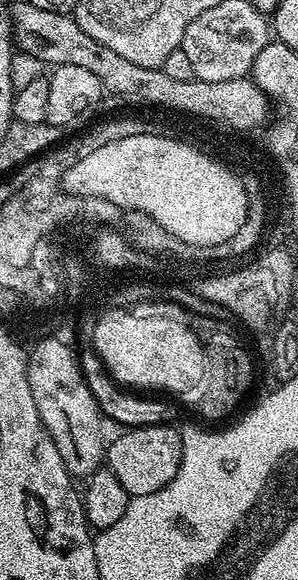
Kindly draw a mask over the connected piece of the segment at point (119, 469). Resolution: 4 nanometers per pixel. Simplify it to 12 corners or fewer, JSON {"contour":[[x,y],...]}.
{"contour":[[134,427],[107,444],[106,467],[129,497],[174,481],[180,431]]}

